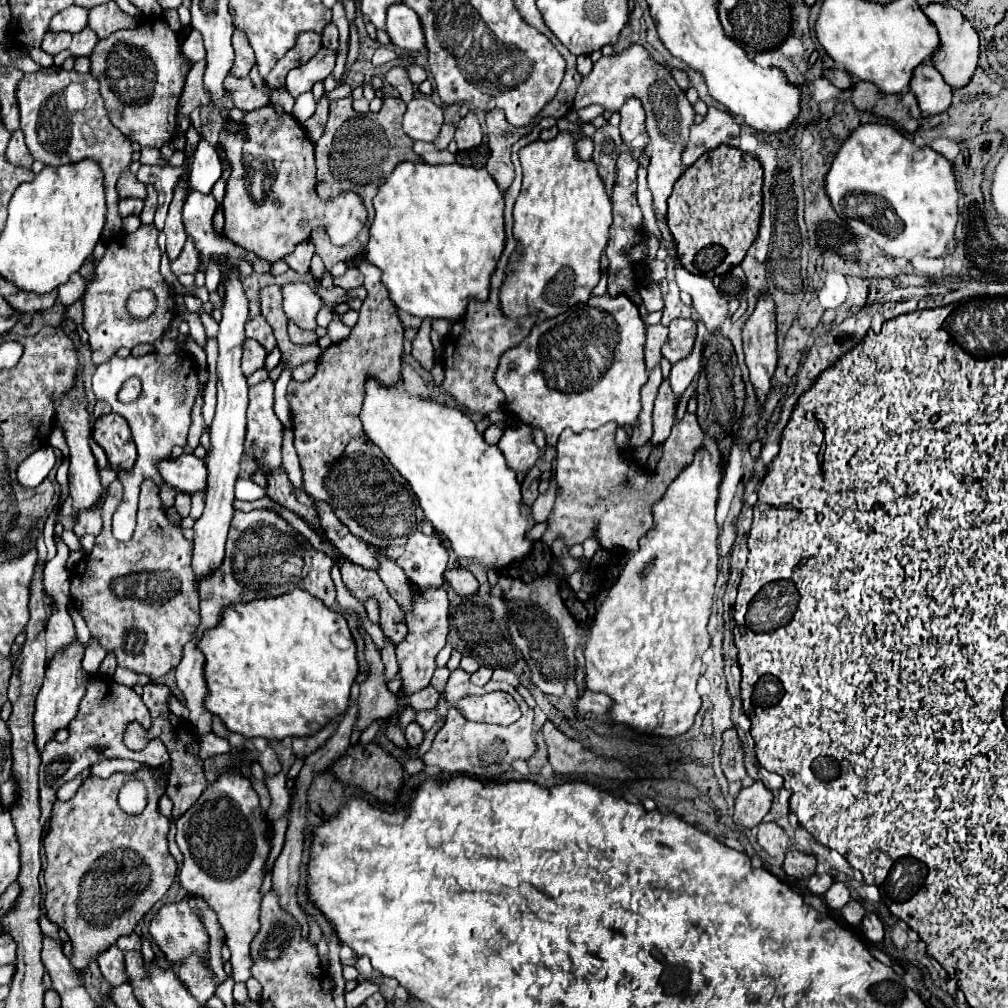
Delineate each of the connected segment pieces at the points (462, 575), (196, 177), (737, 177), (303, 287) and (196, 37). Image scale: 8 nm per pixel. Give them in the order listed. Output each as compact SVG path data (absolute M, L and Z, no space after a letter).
M453 568L453 570L445 570L445 574L443 574L443 578L445 578L445 582L457 592L457 594L461 594L461 596L469 596L469 594L475 594L477 592L477 580L475 580L475 576L469 572L469 570L465 570L465 568Z
M201 140L195 150L195 162L191 166L189 188L209 194L213 190L213 184L221 178L221 174L223 174L223 166L219 162L217 150L207 140Z
M731 146L705 152L681 174L669 196L667 226L675 236L679 264L687 272L715 278L741 264L757 238L761 184L763 168L759 160Z
M301 280L287 282L283 288L283 310L291 322L295 322L303 330L315 330L315 316L323 306L323 300L319 294L313 292L313 288Z
M191 30L191 34L183 40L183 52L185 52L185 56L187 56L189 60L193 60L193 62L199 62L199 60L205 58L207 52L205 52L203 38L201 38L199 32Z

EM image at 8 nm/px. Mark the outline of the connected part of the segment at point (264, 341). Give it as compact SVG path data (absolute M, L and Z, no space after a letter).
M257 316L257 318L247 322L245 336L255 338L263 348L267 348L267 354L275 348L275 336L273 336L271 326L267 324L267 320L263 320L263 316Z

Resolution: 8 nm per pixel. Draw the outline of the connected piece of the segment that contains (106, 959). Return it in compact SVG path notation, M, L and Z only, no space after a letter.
M111 946L111 950L103 952L99 958L99 968L101 968L101 974L107 982L111 982L113 986L119 986L119 984L125 984L129 982L127 978L127 972L125 972L125 960L123 960L123 952L117 948L117 946Z

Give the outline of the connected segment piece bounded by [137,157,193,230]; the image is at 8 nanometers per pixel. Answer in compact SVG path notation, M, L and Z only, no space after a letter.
M193 157L180 167L166 166L141 166L137 172L137 180L145 184L153 184L155 190L159 192L159 206L155 212L155 228L163 230L163 222L167 216L167 208L173 200L173 188L184 169L192 164Z

